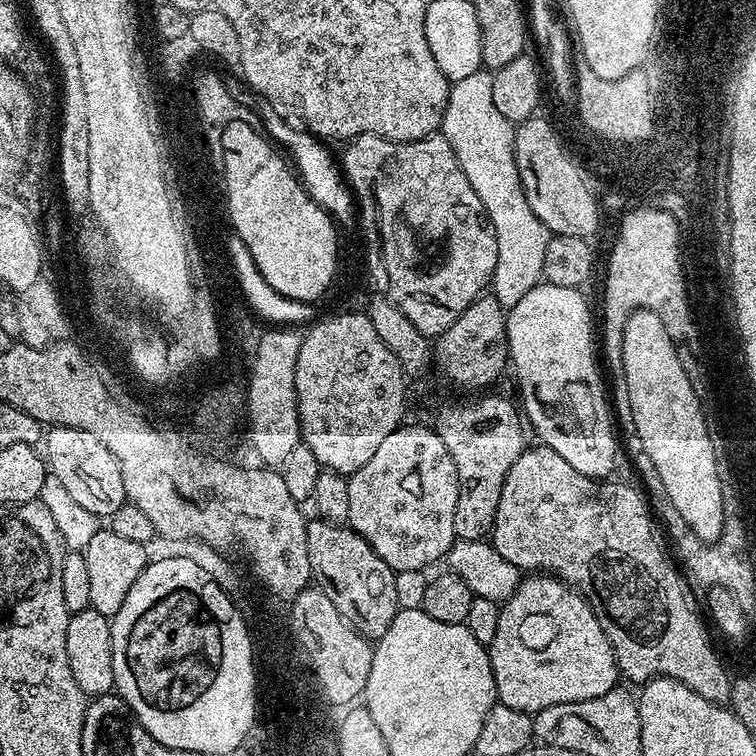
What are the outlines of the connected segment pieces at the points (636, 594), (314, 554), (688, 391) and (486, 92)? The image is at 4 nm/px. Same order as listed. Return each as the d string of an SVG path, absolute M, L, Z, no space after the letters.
M543 446L525 447L518 462L514 462L514 466L510 466L510 474L506 474L506 482L502 486L502 498L498 498L498 514L494 518L494 526L490 533L492 547L496 548L498 554L502 554L502 558L506 558L506 562L510 562L515 568L528 574L539 570L541 573L554 576L584 597L584 601L594 610L602 630L606 630L606 638L610 638L610 646L616 655L616 667L623 679L625 676L626 679L633 680L637 686L643 686L658 676L665 676L670 680L682 682L687 688L694 690L694 694L702 694L702 698L706 698L714 704L727 705L734 692L734 681L729 676L729 669L726 667L718 648L709 647L705 617L701 610L699 612L696 609L696 604L692 601L693 589L689 588L681 569L674 563L661 525L656 520L657 525L652 521L652 512L648 509L650 504L645 493L639 487L636 487L637 489L631 488L628 484L615 484L614 481L615 479L612 478L593 480L586 474L578 474L578 470L574 470L574 466L570 466L570 462L566 462L566 458L554 454L554 450L549 448Z
M308 520L308 553L315 583L334 602L340 617L365 640L378 642L390 630L390 622L394 622L398 611L397 573L378 558L366 538L344 524L331 524L329 520Z
M646 311L633 312L624 327L622 362L625 364L625 380L629 387L637 436L642 438L642 446L646 448L651 461L658 468L659 477L662 478L665 487L666 500L682 514L685 526L702 539L716 536L720 531L720 492L713 468L712 449L704 433L700 397L694 387L693 377L692 380L688 377L688 372L676 351L677 343L666 332L666 327L657 314Z
M481 70L469 74L467 78L455 81L449 87L442 134L450 142L466 178L470 178L470 186L474 186L474 194L478 194L484 212L492 224L498 242L498 262L492 275L490 292L507 310L513 308L533 286L541 283L550 233L547 226L538 218L538 214L530 210L530 202L526 202L526 194L522 190L520 181L520 171L516 165L516 129L512 122L498 112L498 107L494 106L493 77L491 71Z

